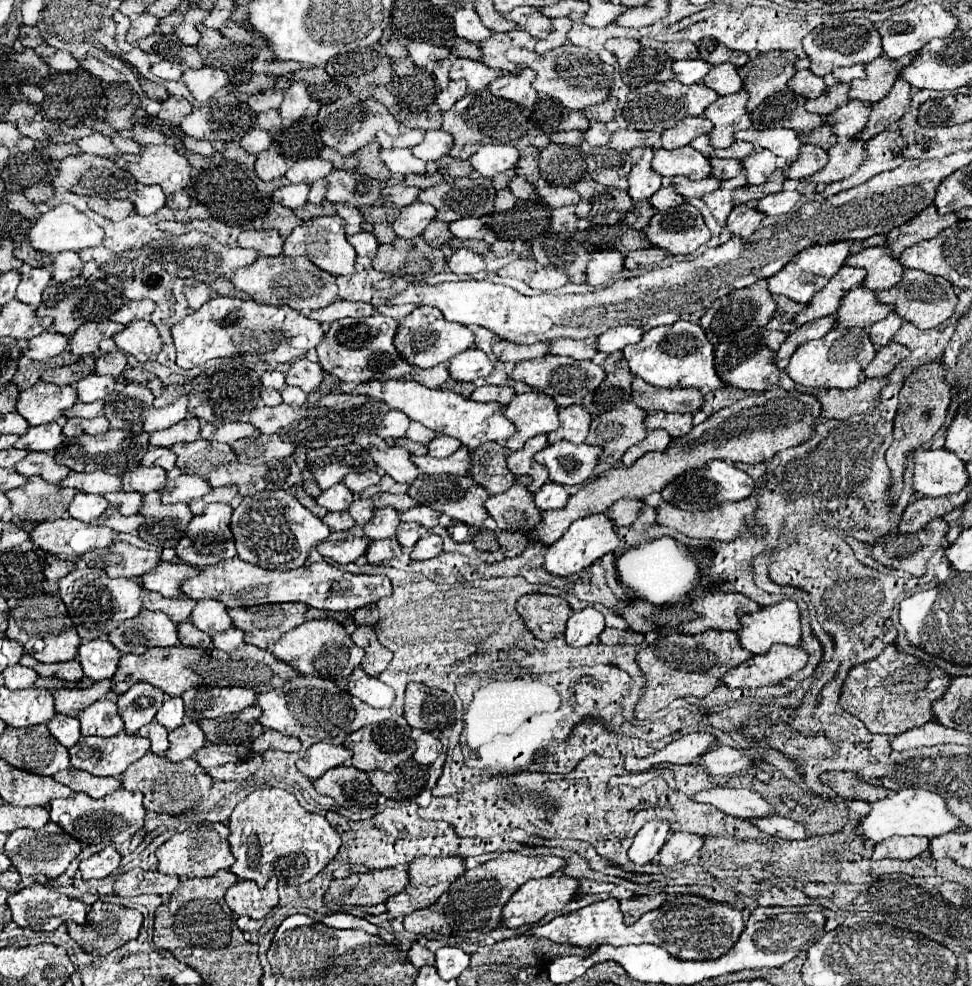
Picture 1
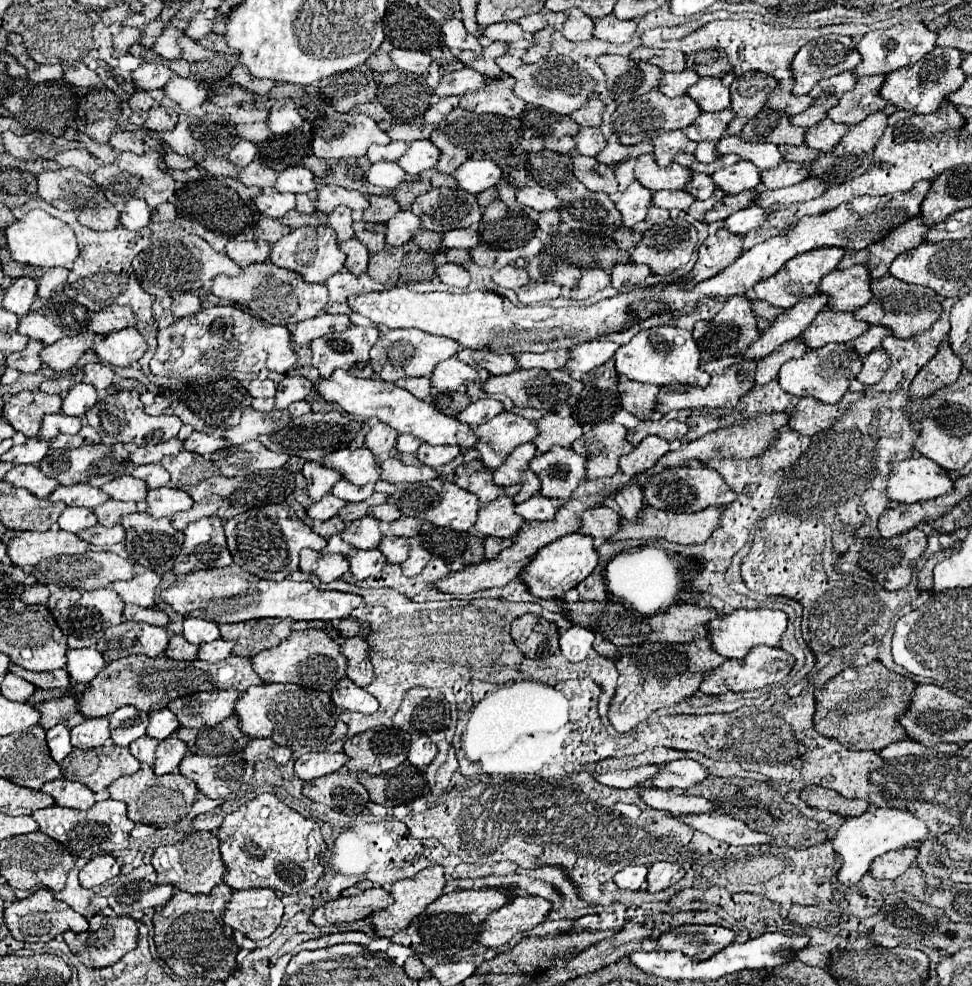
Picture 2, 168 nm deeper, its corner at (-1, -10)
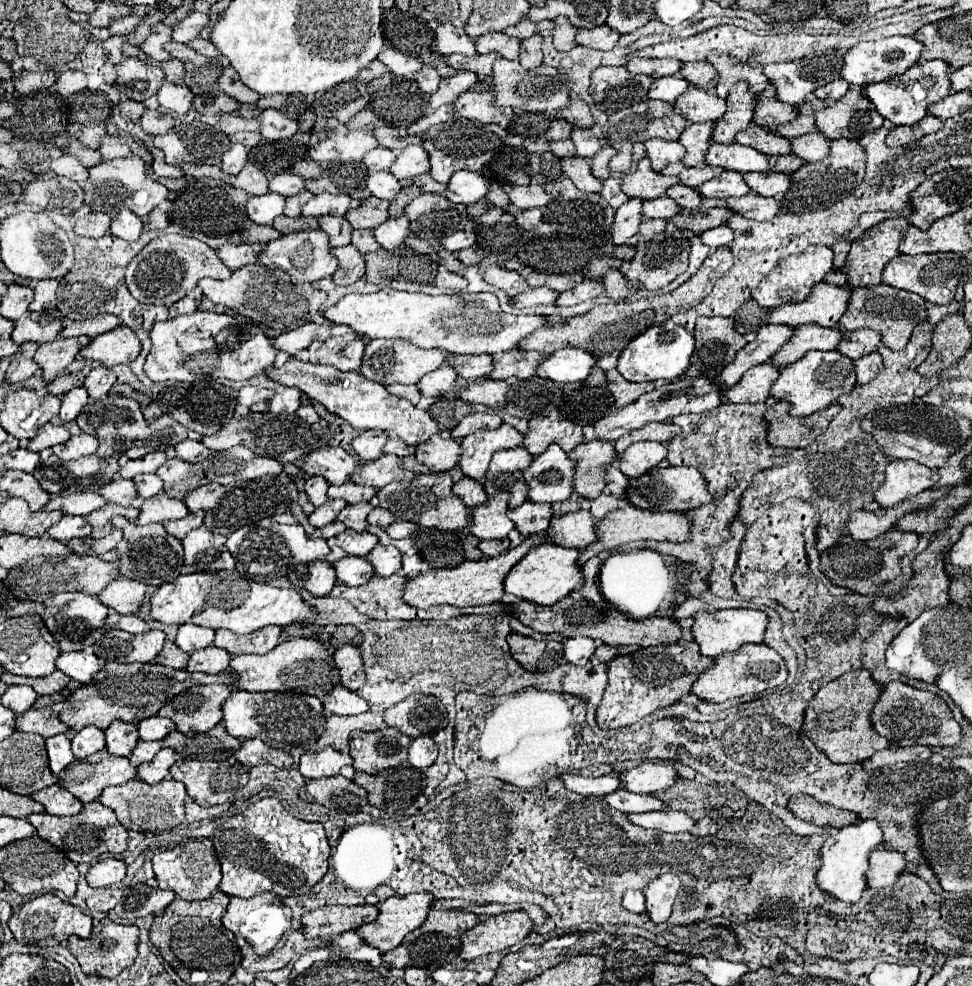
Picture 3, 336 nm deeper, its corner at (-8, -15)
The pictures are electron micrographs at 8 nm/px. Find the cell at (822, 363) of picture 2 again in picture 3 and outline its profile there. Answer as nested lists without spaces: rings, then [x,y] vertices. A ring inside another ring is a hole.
[[[809,351],[803,359],[787,365],[781,371],[779,379],[771,387],[771,395],[791,403],[793,415],[805,417],[805,415],[813,415],[817,411],[827,409],[843,393],[851,393],[855,383],[857,383],[857,375],[855,375],[853,359],[847,359],[839,351]]]

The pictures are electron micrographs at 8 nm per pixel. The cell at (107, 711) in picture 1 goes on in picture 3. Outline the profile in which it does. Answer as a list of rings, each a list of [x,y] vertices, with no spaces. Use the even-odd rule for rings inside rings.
[[[85,727],[77,733],[73,733],[71,737],[71,745],[73,745],[73,753],[77,759],[85,759],[89,755],[93,755],[95,751],[105,749],[105,733],[97,727]]]

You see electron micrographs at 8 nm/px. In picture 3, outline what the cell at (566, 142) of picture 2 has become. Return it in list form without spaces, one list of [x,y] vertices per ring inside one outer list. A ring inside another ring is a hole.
[[[567,139],[567,141],[551,141],[549,145],[551,145],[551,153],[561,157],[561,159],[569,157],[569,155],[575,155],[575,145],[573,145],[571,139]]]

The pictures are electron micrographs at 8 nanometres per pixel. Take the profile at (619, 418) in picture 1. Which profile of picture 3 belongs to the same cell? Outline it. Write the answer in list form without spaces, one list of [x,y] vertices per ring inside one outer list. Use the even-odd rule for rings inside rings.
[[[607,439],[583,441],[569,455],[579,461],[575,475],[575,493],[595,499],[605,487],[607,465],[619,461],[613,443]]]

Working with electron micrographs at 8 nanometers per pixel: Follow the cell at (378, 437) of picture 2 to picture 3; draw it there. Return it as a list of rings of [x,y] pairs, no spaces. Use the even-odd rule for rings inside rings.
[[[363,431],[353,439],[353,449],[359,459],[379,459],[383,455],[383,445],[387,443],[387,435],[383,431]]]

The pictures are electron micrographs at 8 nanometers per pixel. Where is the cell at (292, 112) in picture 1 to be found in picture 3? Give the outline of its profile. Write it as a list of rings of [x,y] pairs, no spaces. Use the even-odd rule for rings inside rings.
[[[265,109],[261,113],[261,135],[269,141],[289,139],[299,133],[299,121],[285,117],[279,109]]]

